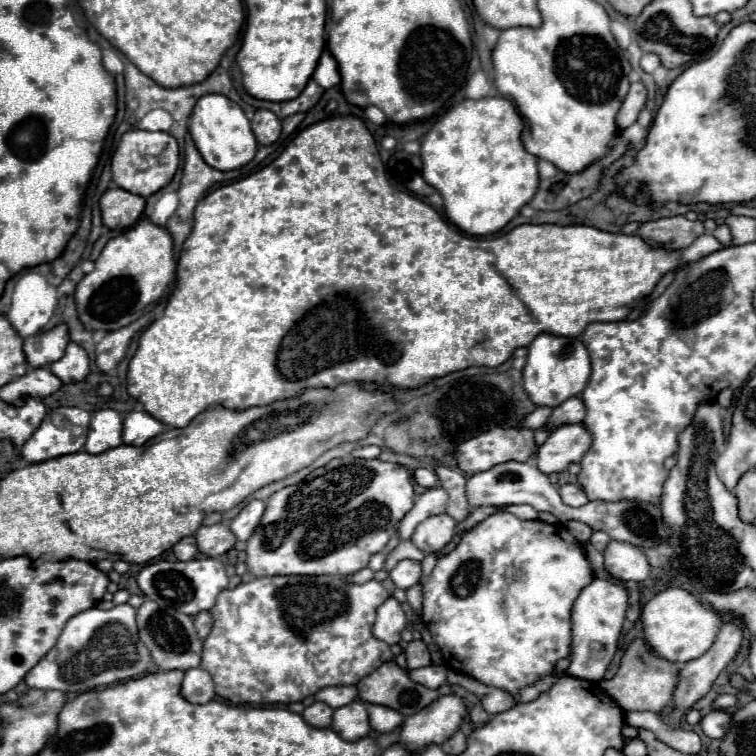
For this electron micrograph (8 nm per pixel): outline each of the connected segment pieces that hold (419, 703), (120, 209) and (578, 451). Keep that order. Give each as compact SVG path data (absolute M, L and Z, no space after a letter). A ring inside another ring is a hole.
M385 662L373 674L361 678L357 690L363 702L389 706L403 716L417 714L439 698L437 690L413 682L407 670L399 668L395 662Z
M113 188L101 196L99 206L101 206L103 224L111 230L121 232L139 222L145 210L145 198L121 188Z
M583 422L555 428L537 454L537 468L543 474L565 472L571 462L579 462L591 446L589 428Z

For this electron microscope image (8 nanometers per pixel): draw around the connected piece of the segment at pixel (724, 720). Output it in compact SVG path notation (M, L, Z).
M711 710L709 714L705 714L701 720L705 736L723 738L725 730L729 730L729 718L733 718L733 714L727 710Z

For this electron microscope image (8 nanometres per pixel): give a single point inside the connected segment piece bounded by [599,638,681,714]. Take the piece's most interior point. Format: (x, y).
(644, 682)

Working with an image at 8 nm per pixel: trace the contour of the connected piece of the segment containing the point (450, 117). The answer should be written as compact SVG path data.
M505 98L463 100L439 118L421 144L425 180L443 196L447 218L469 236L491 236L501 232L519 210L535 196L539 178L557 174L551 162L531 156L521 142L523 118Z

